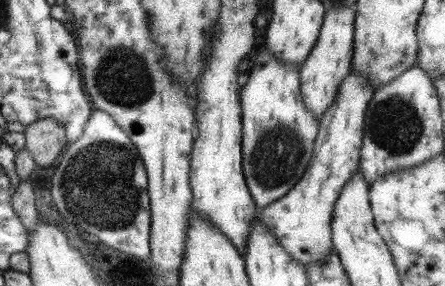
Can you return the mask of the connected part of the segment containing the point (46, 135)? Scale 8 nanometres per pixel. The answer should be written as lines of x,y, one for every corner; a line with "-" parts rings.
51,117
26,125
24,134
26,148
33,156
37,168
47,168
53,164
69,144
65,127

